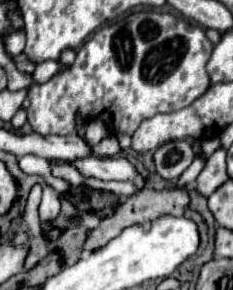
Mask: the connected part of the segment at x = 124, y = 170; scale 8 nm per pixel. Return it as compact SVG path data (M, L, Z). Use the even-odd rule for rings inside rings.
M83 157L73 161L75 169L83 177L95 177L101 181L133 181L143 187L143 179L135 173L135 167L123 157Z

